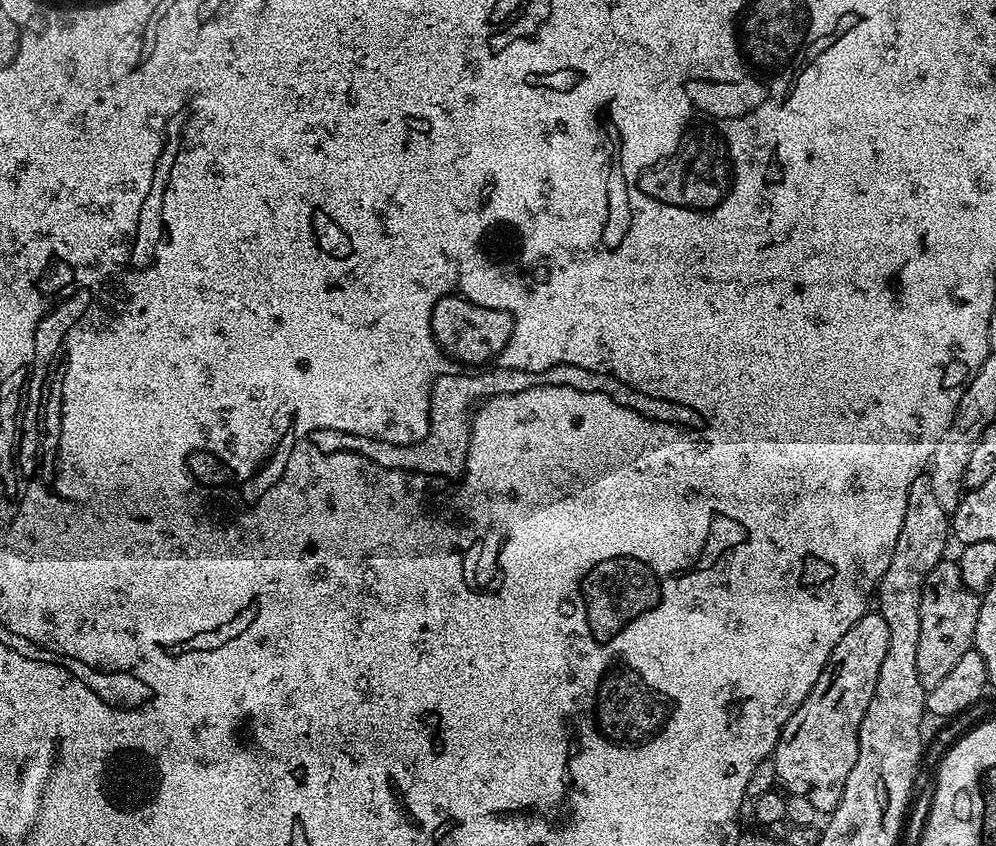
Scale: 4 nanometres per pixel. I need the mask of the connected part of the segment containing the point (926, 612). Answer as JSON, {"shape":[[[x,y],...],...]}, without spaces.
{"shape":[[[945,558],[930,570],[920,588],[920,629],[918,630],[918,682],[927,690],[938,686],[962,654],[973,651],[980,596],[962,582],[959,563]]]}

